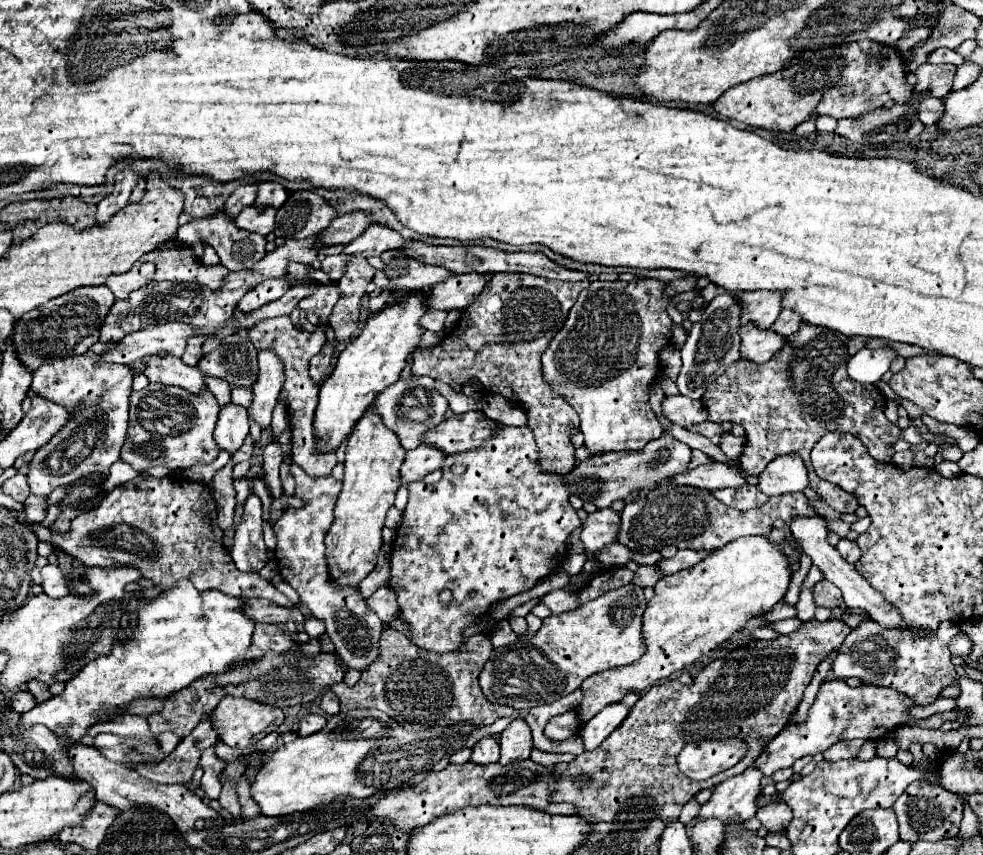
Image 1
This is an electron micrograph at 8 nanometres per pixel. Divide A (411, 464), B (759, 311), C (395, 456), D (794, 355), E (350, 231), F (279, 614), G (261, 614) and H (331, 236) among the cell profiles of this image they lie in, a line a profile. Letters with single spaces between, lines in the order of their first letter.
A
B
C
D
E H
F G

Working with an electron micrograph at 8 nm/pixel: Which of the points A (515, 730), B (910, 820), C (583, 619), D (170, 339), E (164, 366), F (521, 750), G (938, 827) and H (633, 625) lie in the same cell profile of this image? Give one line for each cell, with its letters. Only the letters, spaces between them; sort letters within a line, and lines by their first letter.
A F
B G
C H
D
E

